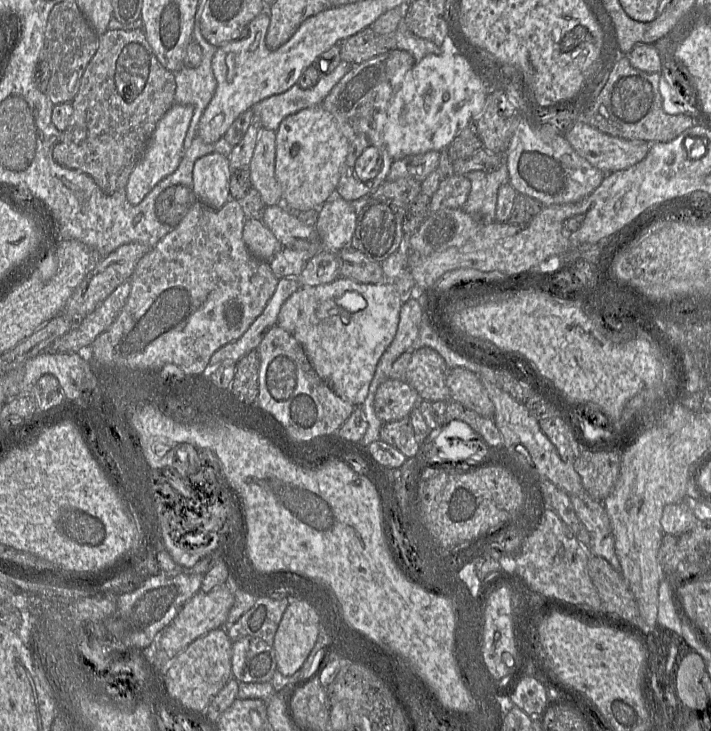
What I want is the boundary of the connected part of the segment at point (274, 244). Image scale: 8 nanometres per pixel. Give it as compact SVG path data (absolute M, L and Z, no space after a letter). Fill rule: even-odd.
M246 219L242 238L249 252L265 262L269 262L283 248L281 242L261 220Z

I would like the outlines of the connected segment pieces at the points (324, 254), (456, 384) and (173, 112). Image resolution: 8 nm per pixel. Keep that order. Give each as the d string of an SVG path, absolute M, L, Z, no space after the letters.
M322 249L312 257L297 277L301 286L317 286L332 283L340 275L339 251Z
M450 368L446 385L451 400L483 417L493 417L494 405L478 375L465 368Z
M173 103L159 120L141 158L128 178L125 193L130 204L139 204L163 178L177 169L183 156L183 144L193 112L194 108L192 105Z

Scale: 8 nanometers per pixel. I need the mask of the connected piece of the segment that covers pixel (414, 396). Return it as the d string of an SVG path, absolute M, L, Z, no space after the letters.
M387 379L377 389L374 410L382 423L398 421L409 416L420 397L406 381Z

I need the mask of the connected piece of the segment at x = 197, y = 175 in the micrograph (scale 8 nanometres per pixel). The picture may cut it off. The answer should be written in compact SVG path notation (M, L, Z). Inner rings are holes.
M211 153L199 158L193 168L192 190L196 199L209 208L222 208L230 199L230 174L228 157Z

